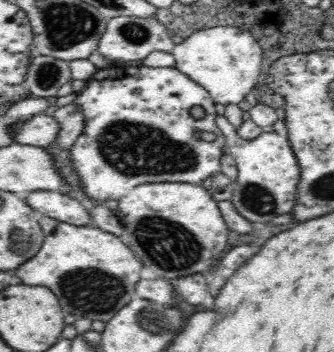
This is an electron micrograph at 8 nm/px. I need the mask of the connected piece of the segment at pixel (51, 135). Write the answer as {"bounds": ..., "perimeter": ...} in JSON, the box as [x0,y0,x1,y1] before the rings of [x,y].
{"bounds":[14,114,62,148],"perimeter":[[[40,114],[19,127],[14,139],[20,144],[48,148],[52,146],[62,133],[60,121],[52,115]]]}

